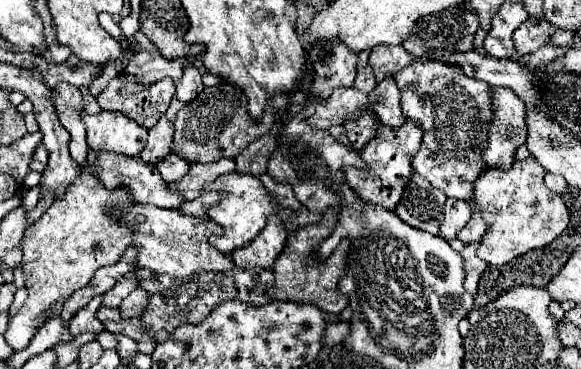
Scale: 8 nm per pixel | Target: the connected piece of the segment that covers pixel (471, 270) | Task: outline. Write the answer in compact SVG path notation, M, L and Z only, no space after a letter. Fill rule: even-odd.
M468 243L460 255L464 257L464 265L466 265L466 281L464 281L464 289L470 295L476 295L476 287L478 287L478 279L486 269L486 263L476 255L478 243Z

